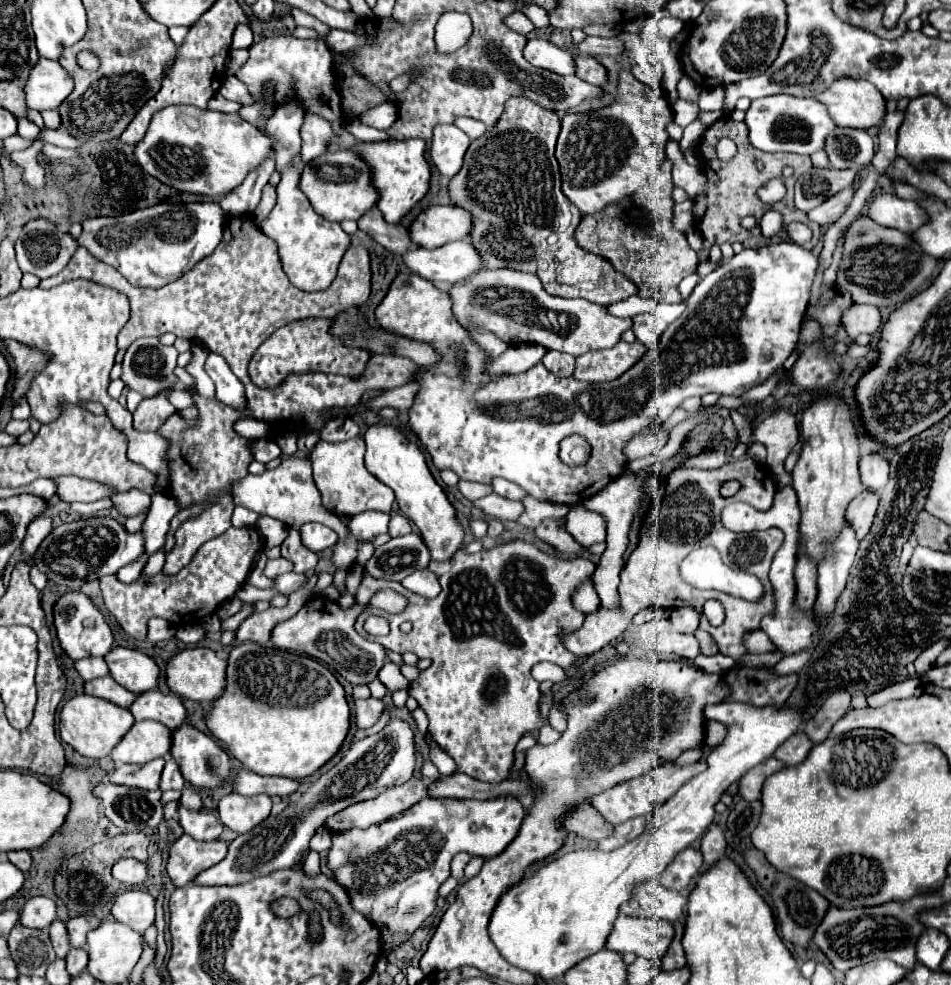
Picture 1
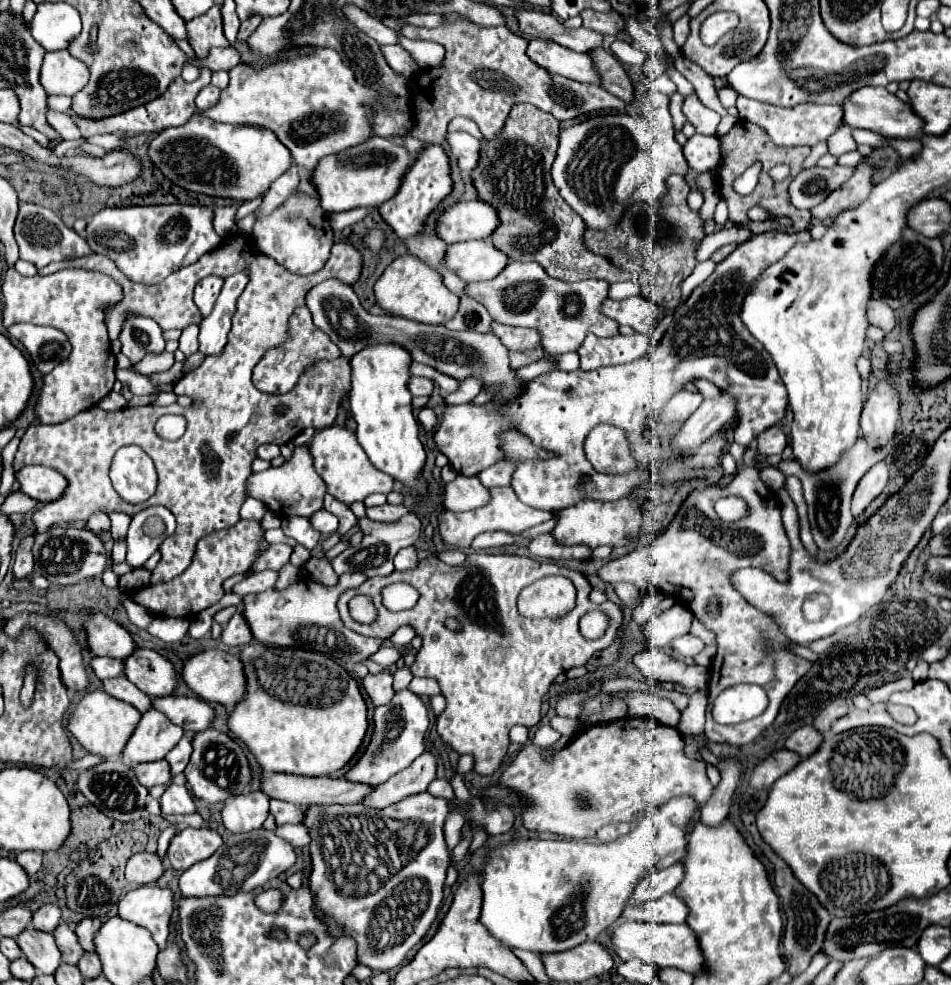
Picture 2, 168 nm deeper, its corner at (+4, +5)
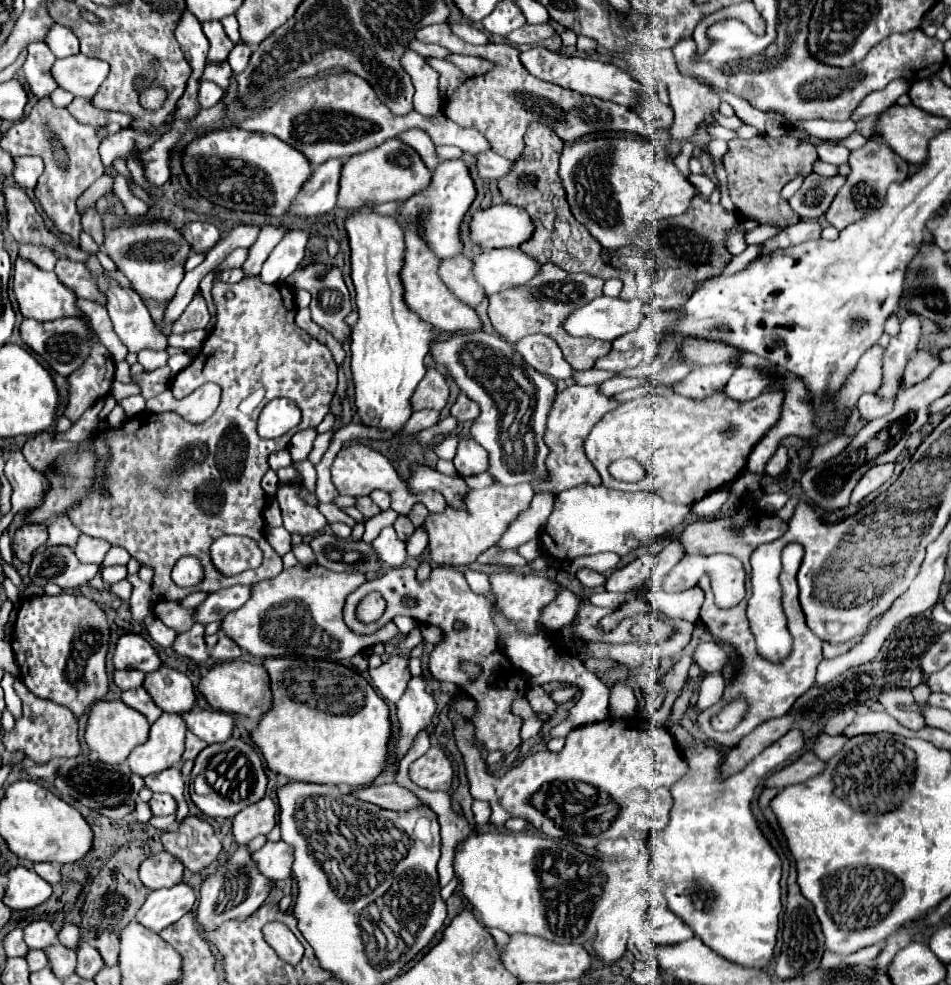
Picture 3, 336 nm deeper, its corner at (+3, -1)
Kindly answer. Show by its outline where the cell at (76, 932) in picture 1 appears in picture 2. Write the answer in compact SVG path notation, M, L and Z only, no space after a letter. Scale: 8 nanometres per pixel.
M83 918L77 926L75 926L75 934L79 938L79 944L87 950L93 952L93 936L95 932L101 928L101 920L99 918Z

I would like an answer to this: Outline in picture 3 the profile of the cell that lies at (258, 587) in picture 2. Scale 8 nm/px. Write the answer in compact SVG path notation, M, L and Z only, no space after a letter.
M232 586L208 594L208 598L194 608L192 620L198 624L210 624L224 618L224 614L240 608L250 598L250 586Z

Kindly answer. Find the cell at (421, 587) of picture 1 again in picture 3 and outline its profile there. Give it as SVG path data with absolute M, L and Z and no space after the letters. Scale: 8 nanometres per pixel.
M386 526L380 536L376 540L370 542L370 546L374 548L374 552L378 554L380 560L384 560L390 566L402 566L406 560L406 544L402 540L398 540L396 532L392 526Z

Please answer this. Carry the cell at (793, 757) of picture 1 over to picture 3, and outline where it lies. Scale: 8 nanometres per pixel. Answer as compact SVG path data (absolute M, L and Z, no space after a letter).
M820 734L818 740L812 746L812 752L822 758L822 760L830 760L832 756L836 756L842 746L848 742L848 736L828 736L828 734Z

